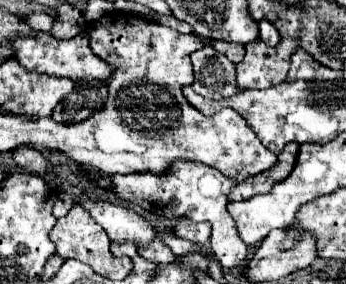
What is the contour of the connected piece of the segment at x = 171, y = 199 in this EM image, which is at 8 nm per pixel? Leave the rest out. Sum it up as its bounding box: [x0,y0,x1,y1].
[108,160,246,268]

